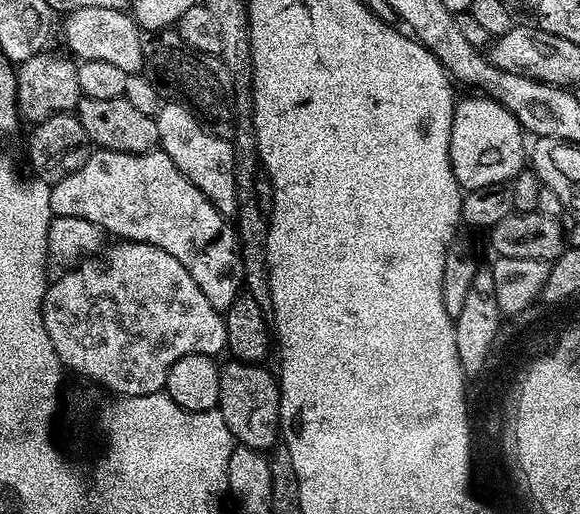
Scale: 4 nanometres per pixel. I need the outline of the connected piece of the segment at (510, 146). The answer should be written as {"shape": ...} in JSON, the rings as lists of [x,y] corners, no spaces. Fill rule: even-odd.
{"shape":[[[472,95],[469,99],[458,100],[454,111],[453,129],[450,130],[450,164],[459,186],[465,191],[485,188],[491,184],[507,183],[513,180],[525,163],[525,132],[511,111],[490,96]]]}

